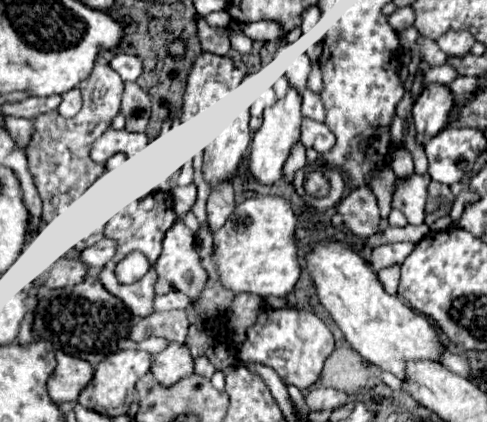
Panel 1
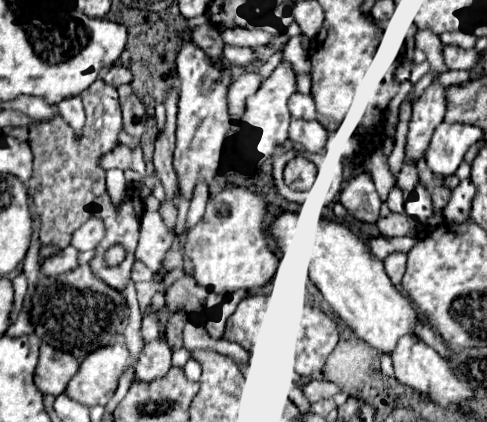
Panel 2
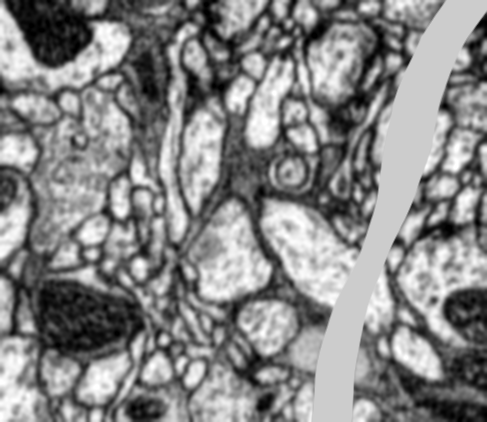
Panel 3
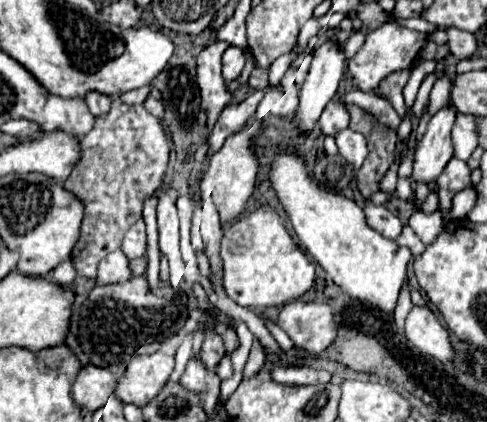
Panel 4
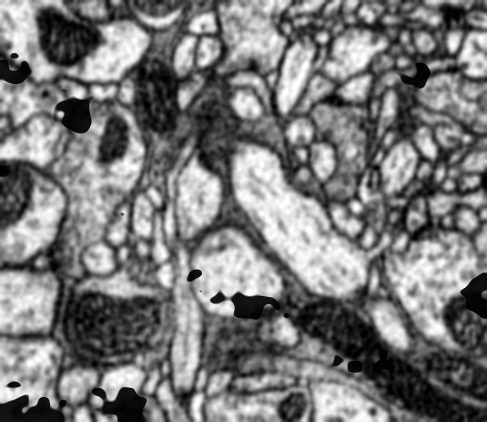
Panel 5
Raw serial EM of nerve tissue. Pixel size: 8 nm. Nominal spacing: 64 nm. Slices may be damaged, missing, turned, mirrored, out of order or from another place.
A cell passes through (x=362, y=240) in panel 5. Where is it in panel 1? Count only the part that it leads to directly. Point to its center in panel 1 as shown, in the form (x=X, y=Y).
(x=390, y=278)

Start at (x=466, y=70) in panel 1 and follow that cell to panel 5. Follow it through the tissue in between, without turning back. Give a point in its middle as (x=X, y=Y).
(x=426, y=45)

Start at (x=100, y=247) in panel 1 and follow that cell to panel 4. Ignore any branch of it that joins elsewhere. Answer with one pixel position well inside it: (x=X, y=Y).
(x=134, y=241)

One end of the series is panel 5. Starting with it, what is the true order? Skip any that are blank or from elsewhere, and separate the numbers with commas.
5, 4, 3, 2, 1

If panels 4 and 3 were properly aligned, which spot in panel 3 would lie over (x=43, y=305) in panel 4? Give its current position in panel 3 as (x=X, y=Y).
(x=1, y=291)

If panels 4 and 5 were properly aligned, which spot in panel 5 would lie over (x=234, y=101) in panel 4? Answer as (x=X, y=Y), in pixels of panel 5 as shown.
(x=210, y=92)

